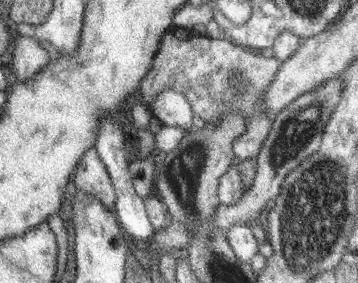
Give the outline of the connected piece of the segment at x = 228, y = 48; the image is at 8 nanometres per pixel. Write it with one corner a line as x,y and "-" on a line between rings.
175,26
161,40
152,70
141,84
141,98
149,108
150,102
160,92
174,88
187,99
196,116
206,123
212,121
212,124
223,120
226,112
243,112
246,131
233,142
232,149
236,161
256,158
268,138
274,118
262,111
260,100
274,82
281,66
278,58
265,58
257,54
257,50
237,44
228,37
214,40
207,35
198,35
191,28

